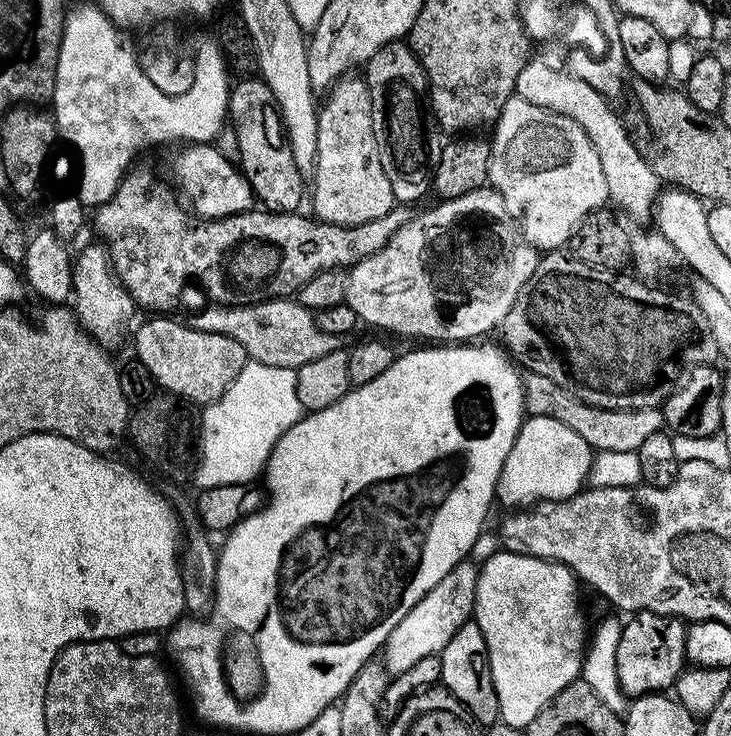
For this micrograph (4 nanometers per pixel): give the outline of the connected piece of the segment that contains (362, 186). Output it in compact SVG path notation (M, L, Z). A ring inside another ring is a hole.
M359 75L341 78L327 89L325 98L316 113L318 126L318 150L316 166L310 173L310 204L317 217L326 224L361 224L370 218L382 218L394 206L390 182L386 170L382 170L382 158L378 158L378 142L374 142L374 118L367 83Z

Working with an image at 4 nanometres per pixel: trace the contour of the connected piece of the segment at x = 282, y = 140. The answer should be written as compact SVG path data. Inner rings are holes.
M240 78L231 85L230 91L228 93L228 120L230 121L230 128L233 128L236 131L236 152L240 155L240 160L238 159L238 167L244 176L250 182L252 187L253 197L257 201L260 200L265 209L270 212L286 212L289 214L296 214L301 211L300 203L305 203L306 200L306 176L305 173L302 173L298 170L298 166L294 162L294 154L292 153L292 145L288 143L288 133L284 130L284 119L280 117L280 108L276 105L276 99L274 94L270 90L270 86L266 86L263 80L259 78Z

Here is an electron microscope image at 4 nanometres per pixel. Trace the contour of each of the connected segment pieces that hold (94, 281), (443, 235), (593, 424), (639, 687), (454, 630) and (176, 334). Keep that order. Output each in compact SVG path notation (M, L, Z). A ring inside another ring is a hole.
M103 243L86 245L80 252L77 251L72 265L72 306L76 313L76 319L81 328L91 334L100 345L109 350L114 350L124 338L124 322L130 321L136 311L132 295L121 286L112 269L108 250Z
M485 186L480 189L470 190L470 194L462 194L462 198L450 198L449 200L440 200L436 202L433 208L428 208L425 212L417 211L411 220L378 250L378 254L370 254L362 262L358 262L347 273L348 285L344 299L354 310L357 321L373 324L376 328L381 328L384 332L393 332L396 336L413 336L416 342L472 342L477 338L484 338L487 332L495 333L499 329L500 323L510 314L510 306L518 298L518 294L530 282L530 278L536 269L538 259L538 249L525 238L520 231L520 225L513 220L512 216L506 210L506 202L502 194L498 194L495 188Z
M539 378L527 381L526 392L529 397L536 396L535 415L549 416L574 430L596 452L637 452L650 438L650 434L665 427L664 413L660 408L603 408L582 402L570 390L562 390L555 384L549 384Z
M634 612L623 621L621 637L618 638L616 670L626 697L664 694L675 685L686 667L687 633L688 624L678 616Z
M468 558L461 560L454 570L450 570L450 574L446 574L446 578L442 578L442 582L438 582L438 586L434 586L434 590L430 590L430 594L426 594L412 607L410 614L406 614L398 626L394 626L382 649L382 663L389 677L402 674L402 670L410 670L410 666L416 665L421 658L439 656L446 642L458 634L463 624L473 619L480 569L470 561Z
M164 314L148 319L152 320L146 321L136 332L135 359L150 370L165 393L179 396L193 405L213 404L249 361L246 350L242 350L234 338L226 338L226 334L206 334L206 330L198 330L191 323L179 324L176 320L168 320L172 318Z

